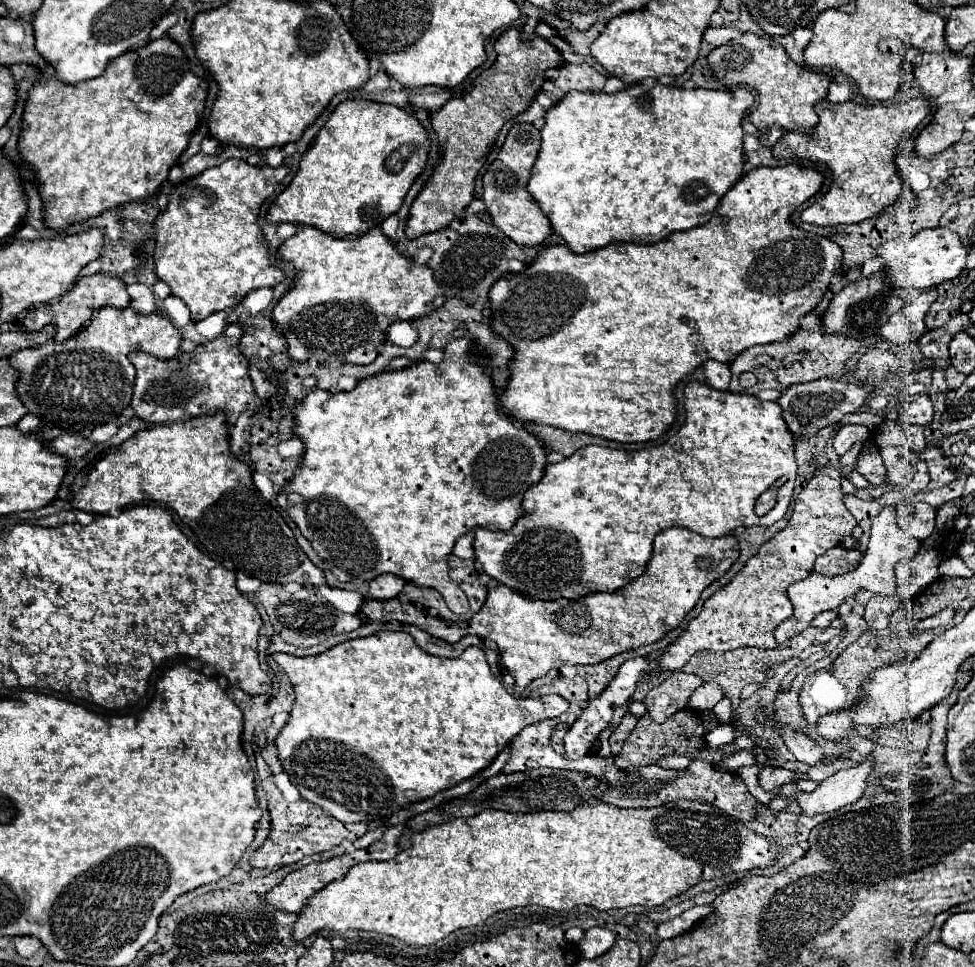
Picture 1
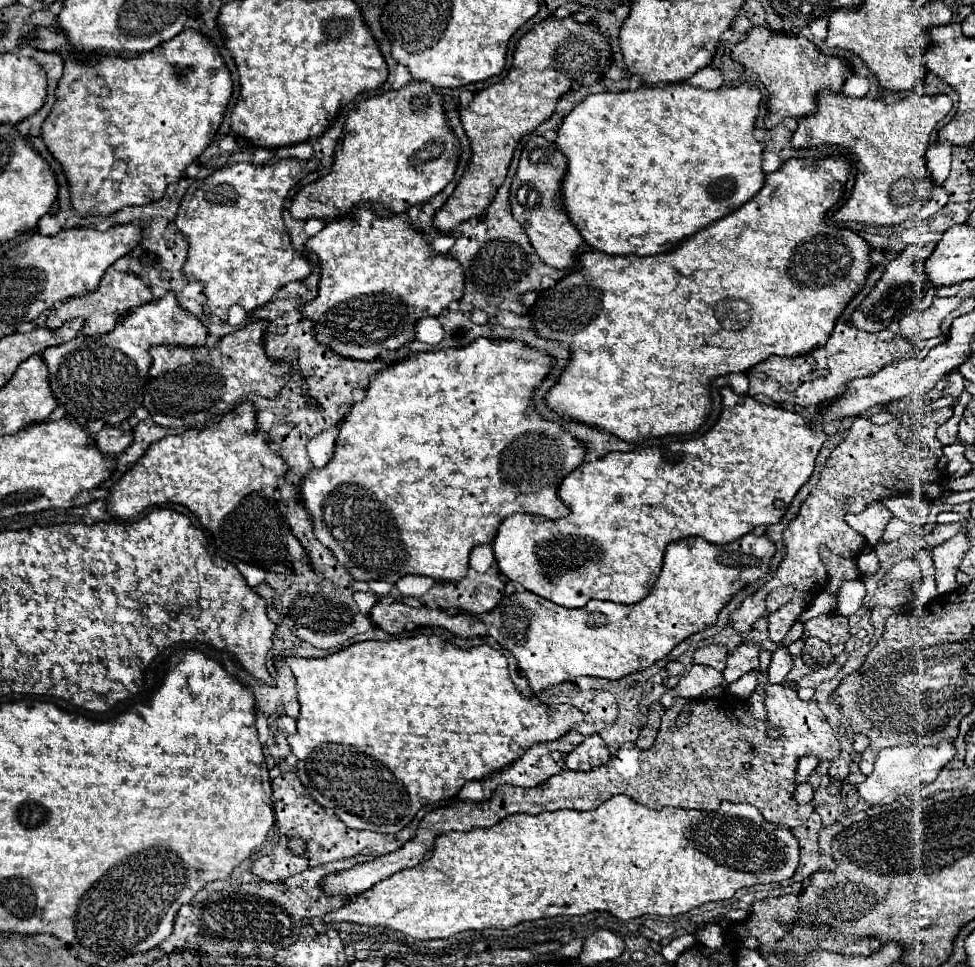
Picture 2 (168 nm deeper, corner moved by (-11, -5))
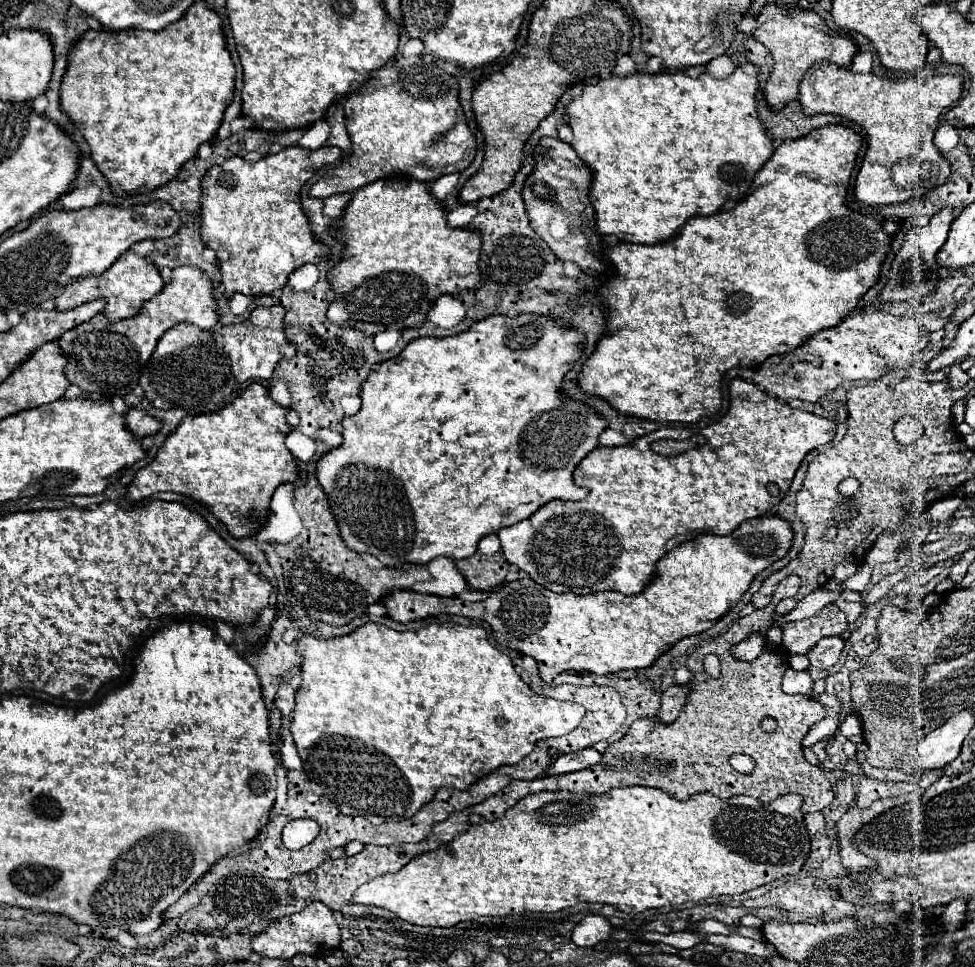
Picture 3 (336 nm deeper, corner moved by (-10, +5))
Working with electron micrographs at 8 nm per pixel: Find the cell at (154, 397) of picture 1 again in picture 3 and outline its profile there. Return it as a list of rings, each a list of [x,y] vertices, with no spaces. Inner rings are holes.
[[[271,306],[255,308],[241,324],[217,324],[211,330],[201,330],[191,324],[177,324],[159,338],[155,352],[145,364],[139,380],[145,398],[155,408],[183,408],[189,414],[217,412],[225,408],[225,404],[239,394],[245,382],[269,380],[273,376],[273,370],[285,356],[287,346],[283,316],[285,310],[281,306]]]

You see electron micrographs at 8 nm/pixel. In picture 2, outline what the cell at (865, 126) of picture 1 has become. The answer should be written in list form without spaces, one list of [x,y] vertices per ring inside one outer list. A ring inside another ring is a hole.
[[[820,90],[816,112],[798,120],[798,128],[792,136],[794,148],[808,148],[808,146],[822,146],[834,144],[846,148],[850,154],[856,156],[856,184],[854,194],[848,202],[834,214],[836,222],[864,222],[876,226],[892,226],[902,224],[918,214],[918,210],[932,200],[932,212],[942,208],[948,202],[948,194],[932,182],[932,176],[926,166],[926,150],[930,144],[930,134],[940,120],[952,110],[952,100],[946,94],[910,94],[906,98],[884,102],[882,98],[850,98],[844,94],[834,94]]]

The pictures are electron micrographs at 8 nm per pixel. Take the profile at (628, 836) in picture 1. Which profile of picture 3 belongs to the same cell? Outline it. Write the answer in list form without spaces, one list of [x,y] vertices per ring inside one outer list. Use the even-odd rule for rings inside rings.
[[[627,786],[627,788],[613,788],[599,796],[579,796],[571,792],[541,792],[521,798],[513,808],[505,812],[503,818],[493,822],[481,822],[481,818],[473,818],[473,826],[465,832],[453,838],[447,844],[441,844],[433,852],[425,852],[417,858],[413,858],[409,864],[405,864],[395,874],[385,874],[379,878],[373,878],[371,882],[363,884],[351,898],[353,904],[373,904],[391,910],[399,918],[417,924],[417,926],[441,926],[449,928],[463,920],[475,920],[479,916],[511,916],[511,914],[523,914],[523,912],[557,912],[569,906],[575,906],[579,902],[603,902],[619,908],[627,914],[637,914],[647,908],[661,908],[661,906],[677,906],[685,902],[697,902],[711,896],[733,896],[747,892],[751,888],[757,888],[761,884],[773,882],[785,874],[799,874],[807,854],[809,854],[809,834],[803,824],[801,814],[801,796],[797,794],[785,794],[773,800],[771,804],[763,804],[751,796],[731,796],[727,800],[717,798],[709,792],[697,794],[685,802],[679,802],[665,792],[657,788],[645,788],[645,786]]]

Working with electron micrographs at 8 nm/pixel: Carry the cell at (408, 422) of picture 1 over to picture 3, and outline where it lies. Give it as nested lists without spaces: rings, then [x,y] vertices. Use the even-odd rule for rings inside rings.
[[[521,314],[515,318],[509,316],[489,316],[475,322],[469,330],[461,334],[453,334],[447,338],[417,338],[405,346],[405,350],[391,360],[381,362],[377,368],[369,372],[365,382],[361,382],[361,410],[355,416],[343,418],[343,442],[339,448],[325,452],[317,462],[317,482],[321,484],[331,514],[339,526],[339,536],[345,546],[359,554],[371,554],[383,562],[387,568],[399,568],[405,564],[427,564],[437,556],[445,556],[451,560],[463,560],[475,554],[477,542],[487,534],[497,534],[499,528],[517,524],[537,512],[543,504],[551,500],[583,500],[587,496],[585,488],[577,488],[573,482],[573,470],[577,464],[597,446],[597,436],[607,428],[607,422],[587,404],[575,400],[561,400],[559,386],[565,372],[581,356],[583,336],[577,330],[557,326],[555,320]]]

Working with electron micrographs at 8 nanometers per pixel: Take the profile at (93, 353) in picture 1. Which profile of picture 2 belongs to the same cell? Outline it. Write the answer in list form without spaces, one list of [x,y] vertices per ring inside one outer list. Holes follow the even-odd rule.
[[[170,290],[160,300],[152,300],[140,308],[134,308],[134,312],[118,320],[114,332],[108,332],[104,336],[78,336],[66,344],[46,348],[42,352],[42,358],[48,364],[48,368],[52,368],[50,380],[52,380],[54,396],[60,400],[60,404],[66,406],[70,418],[78,420],[82,426],[94,420],[102,420],[106,426],[120,426],[142,404],[142,390],[144,390],[144,382],[146,382],[148,368],[150,368],[148,350],[158,344],[204,346],[206,336],[208,336],[208,328],[204,326],[204,322],[192,316],[190,312],[186,312],[180,306],[176,294]]]

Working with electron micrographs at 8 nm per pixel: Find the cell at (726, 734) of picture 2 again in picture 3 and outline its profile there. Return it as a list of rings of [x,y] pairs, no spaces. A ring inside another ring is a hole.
[[[787,576],[777,584],[777,590],[769,606],[755,610],[753,614],[739,620],[743,624],[739,622],[731,624],[729,632],[717,636],[713,642],[705,646],[695,648],[689,654],[685,666],[693,674],[689,682],[691,692],[675,722],[671,722],[669,726],[661,726],[655,722],[655,718],[641,718],[631,724],[629,732],[621,740],[613,742],[605,750],[601,760],[605,764],[589,766],[573,774],[545,776],[533,782],[525,782],[525,780],[511,782],[509,786],[505,786],[505,790],[499,790],[495,796],[487,798],[485,802],[459,810],[457,814],[451,814],[445,822],[433,826],[431,836],[437,838],[439,842],[449,842],[459,832],[467,830],[469,814],[479,814],[487,820],[495,820],[501,818],[507,808],[515,806],[519,798],[529,794],[557,792],[557,790],[569,790],[573,794],[603,794],[611,788],[633,786],[633,784],[659,788],[677,800],[687,800],[699,792],[711,792],[719,798],[745,794],[769,804],[783,794],[801,794],[803,814],[817,812],[829,806],[835,798],[831,792],[831,782],[823,770],[811,766],[803,758],[803,748],[801,748],[801,740],[805,738],[805,734],[815,722],[827,716],[827,708],[811,696],[785,694],[781,690],[781,676],[789,668],[785,652],[763,650],[759,658],[755,658],[753,662],[739,662],[729,654],[731,644],[737,644],[743,638],[747,638],[749,632],[757,632],[757,630],[765,632],[773,624],[775,606],[779,604],[779,600],[797,594],[799,586],[801,586],[801,578]],[[711,652],[721,652],[721,678],[717,680],[707,678],[703,672],[703,658]],[[765,714],[773,716],[779,724],[779,728],[773,734],[765,734],[761,730],[761,718]],[[737,752],[749,754],[755,760],[755,770],[751,774],[739,774],[729,766],[729,756]]]

